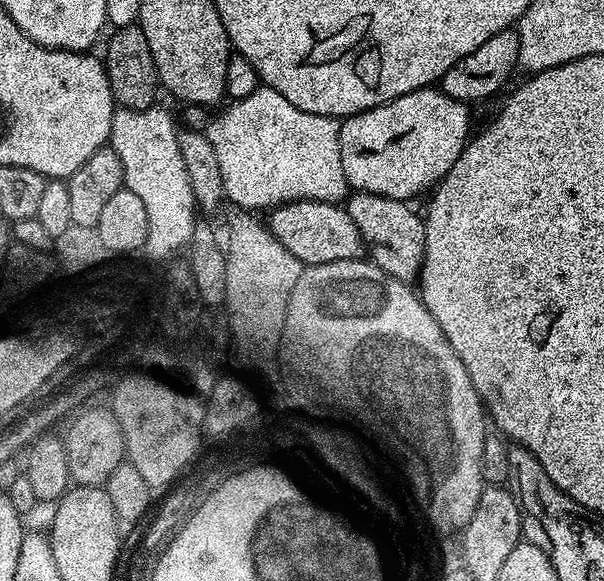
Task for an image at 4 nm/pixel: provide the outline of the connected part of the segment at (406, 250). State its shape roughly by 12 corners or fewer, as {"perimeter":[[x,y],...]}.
{"perimeter":[[356,190],[348,213],[371,259],[412,278],[424,264],[425,217],[411,203]]}

